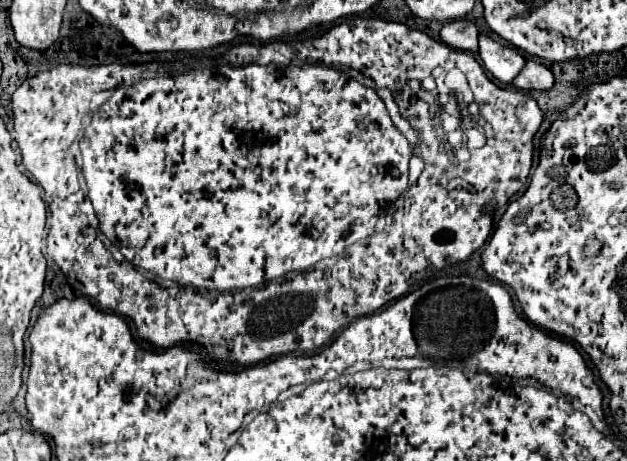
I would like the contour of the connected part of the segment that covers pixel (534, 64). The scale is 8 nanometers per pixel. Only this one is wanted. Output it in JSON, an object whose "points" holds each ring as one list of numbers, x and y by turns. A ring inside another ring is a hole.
{"points":[[528,59,524,69,516,75,512,83,518,89,550,89,554,83,554,77,546,65,542,65,540,61]]}

